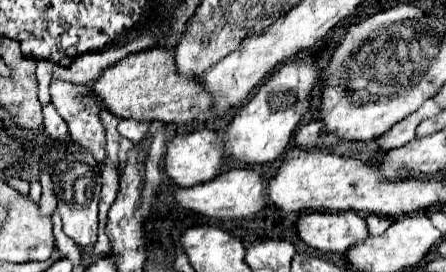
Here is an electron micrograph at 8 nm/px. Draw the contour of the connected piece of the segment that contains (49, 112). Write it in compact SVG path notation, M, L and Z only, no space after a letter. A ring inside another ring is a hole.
M52 103L44 105L44 127L46 127L46 133L52 137L52 139L70 139L68 135L68 125L66 121L60 117L60 113L56 111L56 107Z

